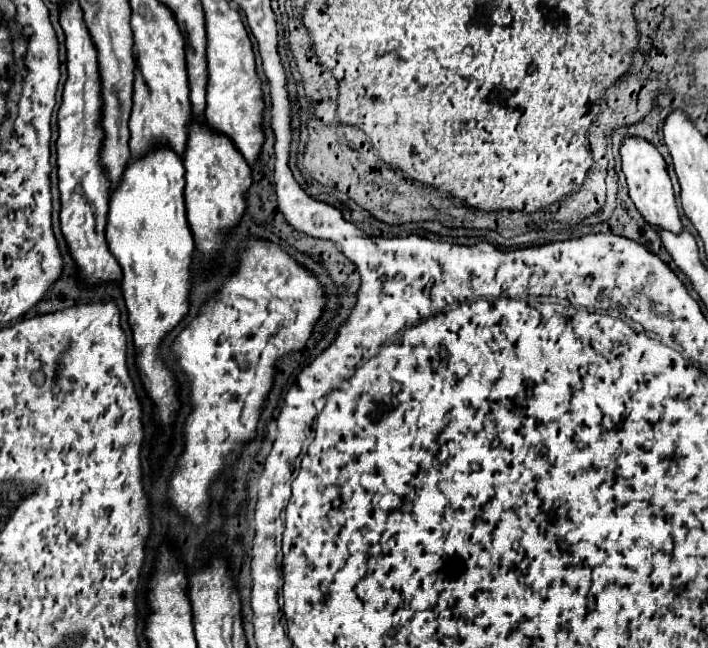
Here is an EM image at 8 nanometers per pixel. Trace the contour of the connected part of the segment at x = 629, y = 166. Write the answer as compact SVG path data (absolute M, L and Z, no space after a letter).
M627 137L623 141L623 145L621 145L621 161L623 161L623 173L625 173L625 179L627 179L627 187L629 187L629 197L633 199L633 203L639 209L639 213L643 215L643 219L655 231L667 229L671 233L681 233L683 231L683 223L681 223L681 219L677 215L671 179L667 175L665 161L659 155L657 147L653 147L645 139Z

